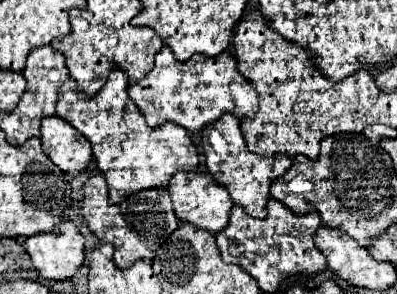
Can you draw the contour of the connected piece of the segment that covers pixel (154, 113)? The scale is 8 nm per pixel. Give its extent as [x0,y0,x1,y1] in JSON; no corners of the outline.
[129,46,259,132]

